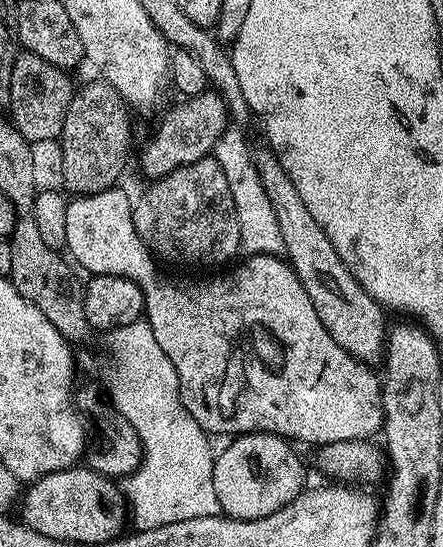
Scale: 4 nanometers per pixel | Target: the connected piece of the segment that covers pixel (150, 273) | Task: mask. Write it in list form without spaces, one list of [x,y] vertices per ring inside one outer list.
[[[120,188],[67,200],[66,249],[73,264],[83,265],[87,274],[111,273],[138,284],[146,304],[144,320],[152,327],[152,335],[156,335],[156,343],[160,343],[164,355],[172,359],[172,367],[176,367],[180,399],[188,415],[207,434],[274,433],[294,443],[307,441],[313,447],[321,447],[337,441],[370,439],[381,430],[379,374],[374,374],[371,366],[358,361],[332,339],[289,261],[281,256],[256,253],[247,256],[243,265],[235,264],[235,269],[223,277],[206,277],[203,281],[169,277],[158,270],[159,262],[134,230],[132,197]]]

